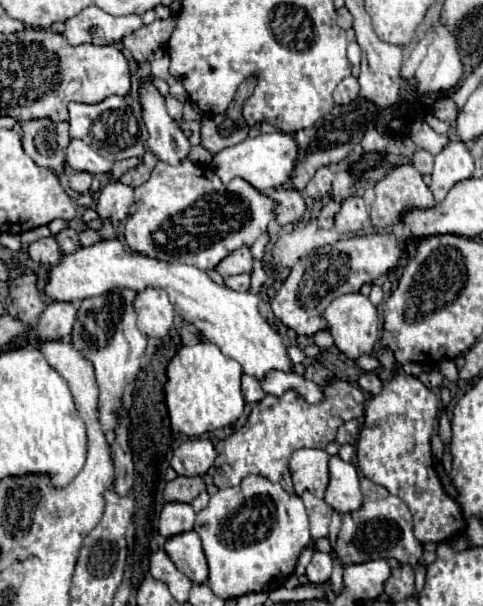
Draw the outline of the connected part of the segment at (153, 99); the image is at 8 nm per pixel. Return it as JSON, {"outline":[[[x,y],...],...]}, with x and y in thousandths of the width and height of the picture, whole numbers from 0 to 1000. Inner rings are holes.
{"outline":[[[315,132],[290,139],[290,172],[302,211],[311,218],[302,248],[315,248],[327,264],[340,264],[348,271],[369,271],[381,264],[393,251],[393,234],[348,191],[340,158],[319,145]]]}

